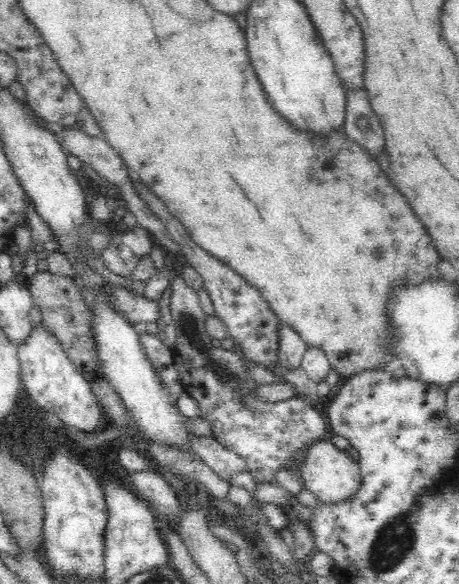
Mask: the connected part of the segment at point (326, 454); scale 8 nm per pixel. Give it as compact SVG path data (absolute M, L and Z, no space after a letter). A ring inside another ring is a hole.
M331 439L313 441L294 467L303 486L325 504L346 501L361 485L358 461L353 460L346 450L337 449Z

